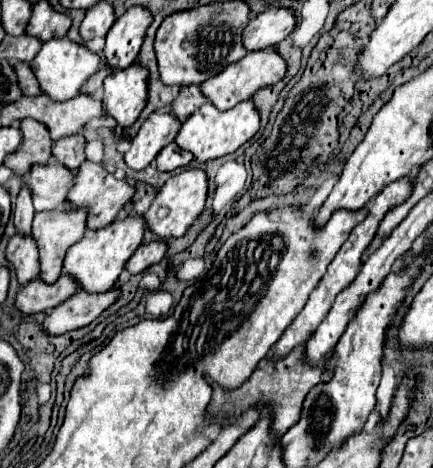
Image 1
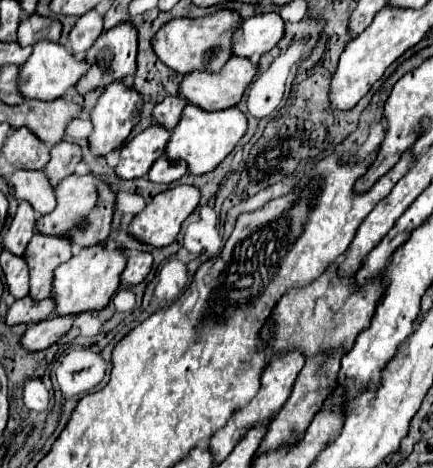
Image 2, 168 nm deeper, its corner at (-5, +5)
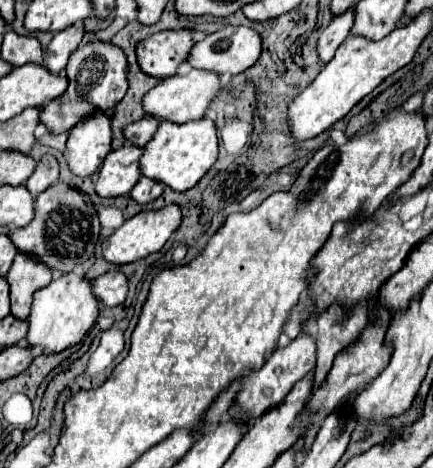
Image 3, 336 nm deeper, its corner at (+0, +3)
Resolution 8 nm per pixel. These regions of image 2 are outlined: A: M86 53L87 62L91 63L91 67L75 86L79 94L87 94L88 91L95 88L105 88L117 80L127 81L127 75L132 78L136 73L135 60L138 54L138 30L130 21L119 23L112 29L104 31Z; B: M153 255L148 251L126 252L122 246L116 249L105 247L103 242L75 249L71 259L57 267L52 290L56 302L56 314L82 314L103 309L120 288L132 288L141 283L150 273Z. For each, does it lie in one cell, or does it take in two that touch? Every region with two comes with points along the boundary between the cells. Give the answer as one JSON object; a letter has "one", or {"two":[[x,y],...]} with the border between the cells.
{"A":"one","B":{"two":[[129,253],[124,269],[120,273],[120,287]]}}

